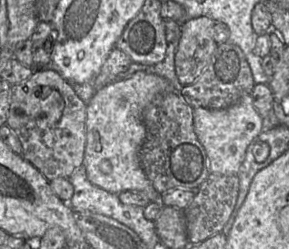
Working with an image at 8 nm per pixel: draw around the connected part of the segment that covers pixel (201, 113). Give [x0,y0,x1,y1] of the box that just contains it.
[193,95,264,176]

